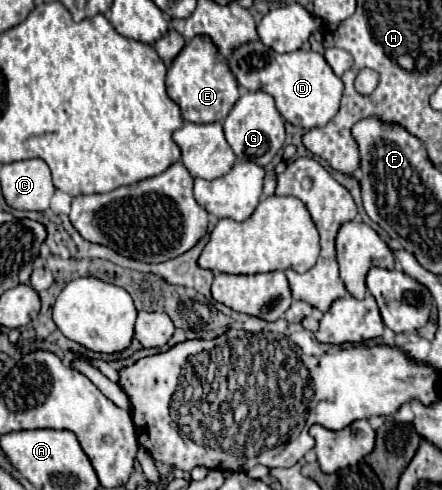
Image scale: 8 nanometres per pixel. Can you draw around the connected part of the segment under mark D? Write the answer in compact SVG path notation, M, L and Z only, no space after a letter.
M255 40L245 42L227 62L241 88L249 92L261 90L273 96L279 114L293 126L301 126L305 130L321 128L339 112L343 82L333 74L327 60L313 50L279 54L273 48L267 48L261 40Z

